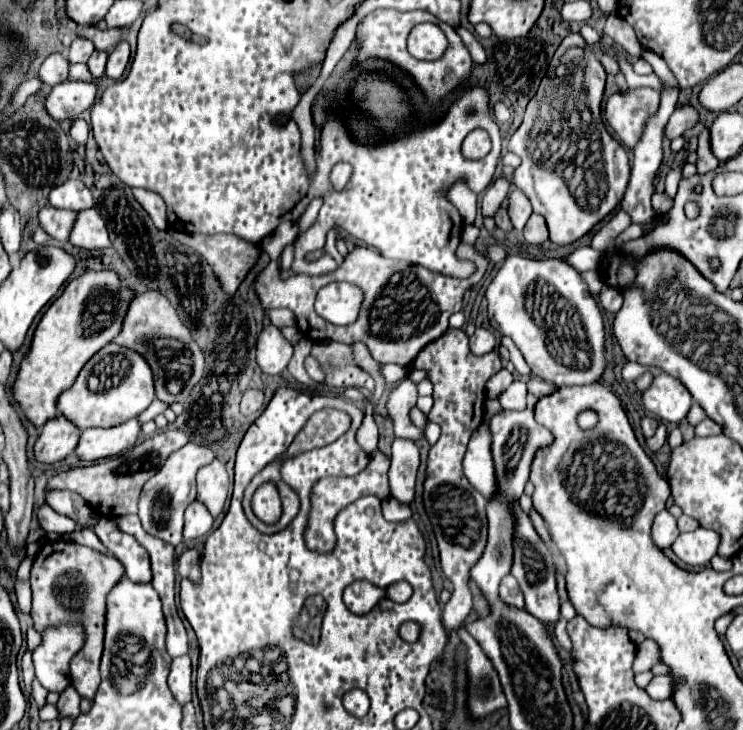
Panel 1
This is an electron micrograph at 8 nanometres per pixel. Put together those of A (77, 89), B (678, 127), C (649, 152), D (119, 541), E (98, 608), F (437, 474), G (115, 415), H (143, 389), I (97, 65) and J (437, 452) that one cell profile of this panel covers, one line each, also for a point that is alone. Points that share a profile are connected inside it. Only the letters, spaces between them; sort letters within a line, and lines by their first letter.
A
B
C
D
E
F J
G H
I

